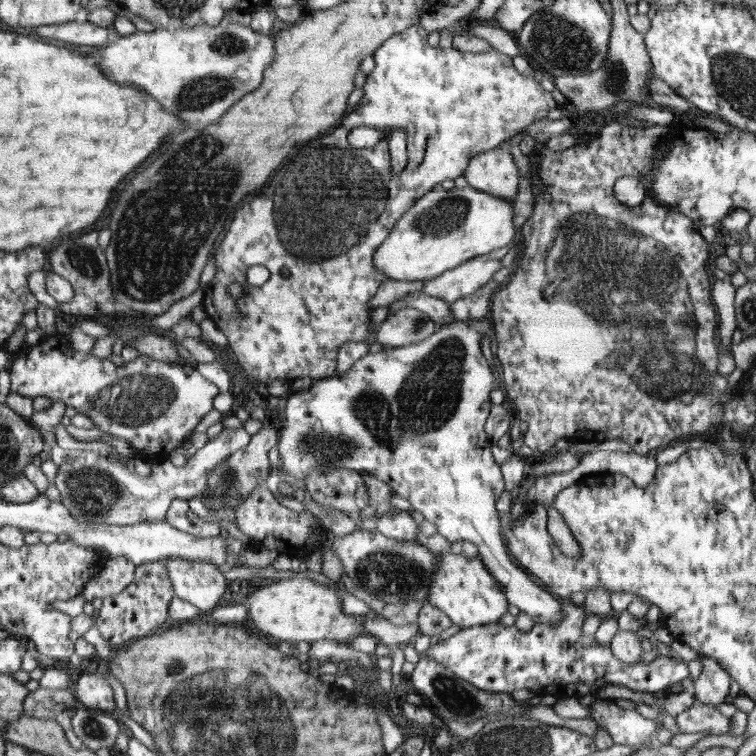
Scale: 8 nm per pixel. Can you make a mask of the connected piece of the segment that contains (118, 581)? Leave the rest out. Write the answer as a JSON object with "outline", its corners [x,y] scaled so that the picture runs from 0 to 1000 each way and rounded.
{"outline":[[[159,735],[140,741],[134,759],[114,771],[112,780],[108,783],[114,796],[120,796],[124,791],[138,792],[159,786],[161,780],[169,778],[169,772],[177,770],[180,749]]]}

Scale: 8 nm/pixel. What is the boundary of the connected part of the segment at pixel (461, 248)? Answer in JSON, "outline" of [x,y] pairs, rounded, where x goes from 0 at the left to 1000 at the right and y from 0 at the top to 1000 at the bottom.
{"outline":[[[618,245],[612,249],[601,247],[590,251],[577,247],[553,263],[524,299],[516,306],[515,315],[495,332],[495,353],[511,369],[524,373],[561,373],[577,369],[579,365],[608,353],[631,339],[642,337],[652,331],[673,325],[683,310],[677,296],[677,272],[672,265],[635,254]]]}

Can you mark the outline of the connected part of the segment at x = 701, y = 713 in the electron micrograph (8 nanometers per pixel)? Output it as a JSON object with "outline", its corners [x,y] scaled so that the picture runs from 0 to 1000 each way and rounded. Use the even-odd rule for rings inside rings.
{"outline":[[[918,929],[910,939],[899,942],[893,954],[899,967],[907,971],[921,968],[933,968],[942,974],[967,971],[968,952],[952,943],[950,934]]]}

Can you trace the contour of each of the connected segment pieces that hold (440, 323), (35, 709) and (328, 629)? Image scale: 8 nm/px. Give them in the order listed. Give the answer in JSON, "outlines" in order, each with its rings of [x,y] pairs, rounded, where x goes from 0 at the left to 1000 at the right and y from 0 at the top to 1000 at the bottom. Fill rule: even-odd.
{"outlines":[[[[546,386],[537,390],[537,394],[515,403],[516,415],[528,413],[534,407],[548,407],[561,413],[570,425],[573,425],[581,434],[593,433],[601,430],[604,426],[599,411],[597,410],[597,402],[587,397],[577,396],[560,386]]],[[[56,907],[45,914],[38,914],[38,921],[32,926],[32,944],[53,951],[71,951],[79,956],[79,962],[87,970],[87,978],[98,991],[107,991],[108,980],[101,974],[95,963],[95,948],[108,937],[108,933],[99,922],[98,914],[93,911],[62,911]]],[[[402,762],[385,766],[366,766],[360,772],[340,778],[329,788],[325,802],[328,804],[328,820],[341,831],[344,840],[349,844],[360,841],[369,845],[369,849],[380,847],[384,851],[418,849],[418,847],[434,845],[459,851],[474,840],[484,840],[481,836],[481,815],[459,813],[452,810],[452,796],[444,782]]]]}

